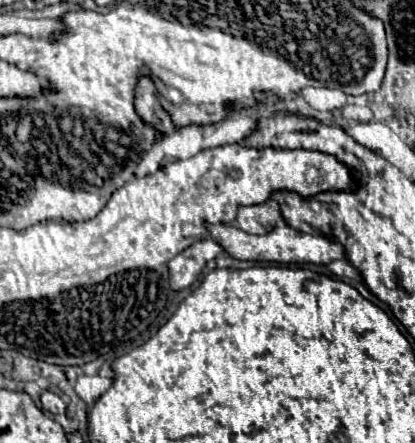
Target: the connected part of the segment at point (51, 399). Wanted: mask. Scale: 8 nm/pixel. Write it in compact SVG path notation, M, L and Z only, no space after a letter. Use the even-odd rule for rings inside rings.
M45 390L43 394L41 394L41 406L45 408L45 410L49 410L51 414L63 414L65 412L65 402L57 396L57 394L53 394L53 392L49 392L49 390Z

